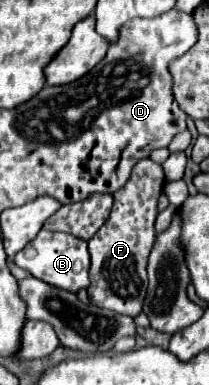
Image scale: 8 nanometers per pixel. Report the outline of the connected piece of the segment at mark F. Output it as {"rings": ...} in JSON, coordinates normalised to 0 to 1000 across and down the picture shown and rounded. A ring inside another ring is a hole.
{"rings":[[[670,413],[670,423],[632,434],[612,475],[545,501],[545,538],[526,564],[478,590],[478,600],[421,626],[421,652],[440,673],[421,771],[440,792],[593,813],[622,823],[679,813],[679,787],[708,745],[699,678],[746,621],[737,569],[756,558],[746,532],[775,501],[775,481],[785,481],[775,434],[727,413]]]}

